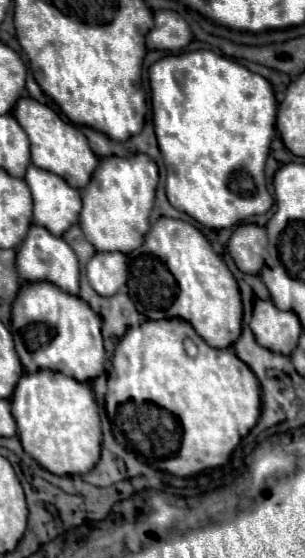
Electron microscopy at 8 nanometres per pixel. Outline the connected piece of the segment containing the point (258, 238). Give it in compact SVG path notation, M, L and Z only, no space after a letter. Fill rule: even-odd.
M244 223L238 225L228 241L228 251L236 261L238 269L244 273L260 273L264 265L264 249L266 249L266 231L260 225Z

